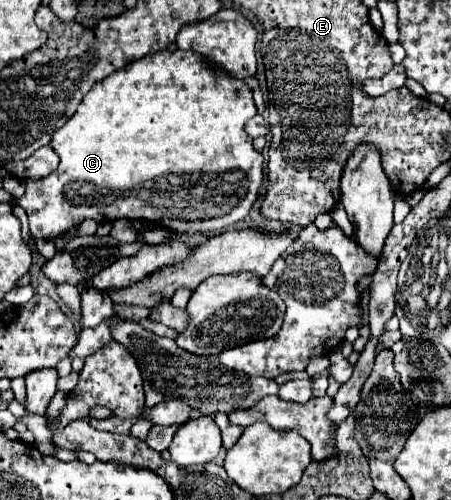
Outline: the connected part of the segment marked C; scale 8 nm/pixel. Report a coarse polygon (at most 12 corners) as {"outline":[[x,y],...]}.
{"outline":[[159,51],[97,83],[17,203],[187,235],[247,217],[245,81]]}

